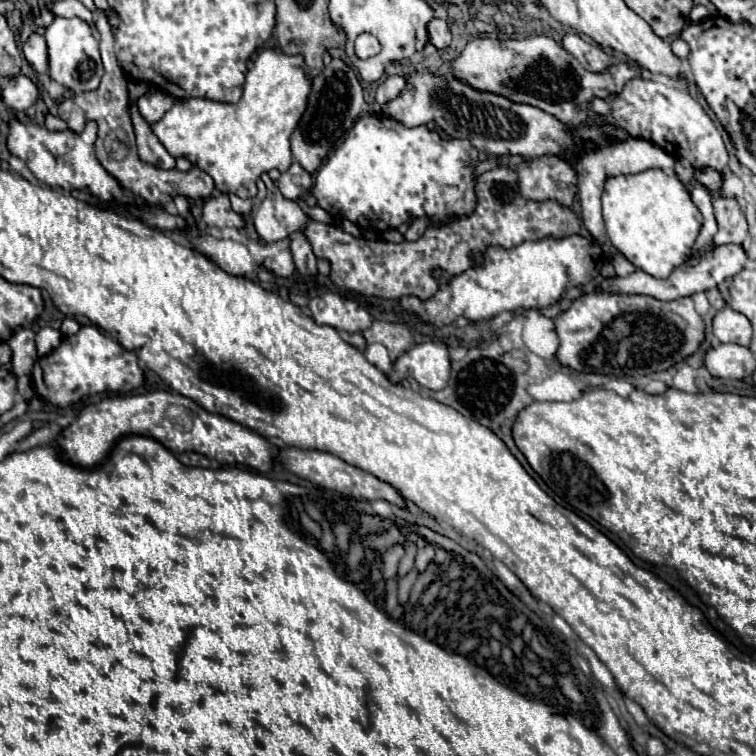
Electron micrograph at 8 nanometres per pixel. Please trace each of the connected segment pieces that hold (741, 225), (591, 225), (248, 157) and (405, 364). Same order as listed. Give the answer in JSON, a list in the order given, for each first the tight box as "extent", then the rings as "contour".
[{"extent":[714,196,748,244],"contour":[[[718,196],[714,200],[714,216],[718,222],[718,234],[714,236],[714,244],[742,244],[748,236],[748,226],[744,212],[740,210],[736,198]]]},{"extent":[572,138,674,242],"contour":[[[628,138],[626,142],[610,142],[596,154],[592,154],[592,158],[582,156],[578,162],[572,162],[572,166],[578,172],[578,196],[580,196],[582,222],[596,242],[606,240],[606,228],[604,228],[602,210],[600,210],[600,194],[608,178],[620,176],[620,174],[636,174],[636,172],[650,170],[650,168],[660,168],[666,174],[674,174],[674,158],[666,154],[662,148],[654,146],[652,142],[646,142],[640,138]]]},{"extent":[152,50,310,198],"contour":[[[262,50],[254,62],[254,68],[246,74],[244,96],[238,104],[220,104],[204,98],[176,100],[174,106],[164,114],[164,118],[152,124],[152,134],[174,158],[188,158],[194,166],[208,172],[214,184],[224,194],[236,194],[240,198],[254,198],[258,194],[256,180],[270,170],[286,172],[292,164],[290,154],[290,134],[306,110],[306,94],[310,94],[310,78],[306,76],[306,66],[302,56],[286,56],[278,50]]]},{"extent":[388,342,450,390],"contour":[[[422,342],[404,352],[396,362],[394,362],[394,372],[388,374],[392,382],[406,382],[408,376],[414,376],[420,386],[430,388],[430,390],[442,390],[450,378],[450,354],[448,346],[444,342]]]}]

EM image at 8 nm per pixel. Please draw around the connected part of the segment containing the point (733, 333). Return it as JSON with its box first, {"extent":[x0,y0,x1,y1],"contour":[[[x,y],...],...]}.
{"extent":[714,306,752,346],"contour":[[[726,306],[714,316],[714,336],[724,344],[734,342],[734,344],[750,346],[752,324],[744,314]]]}

